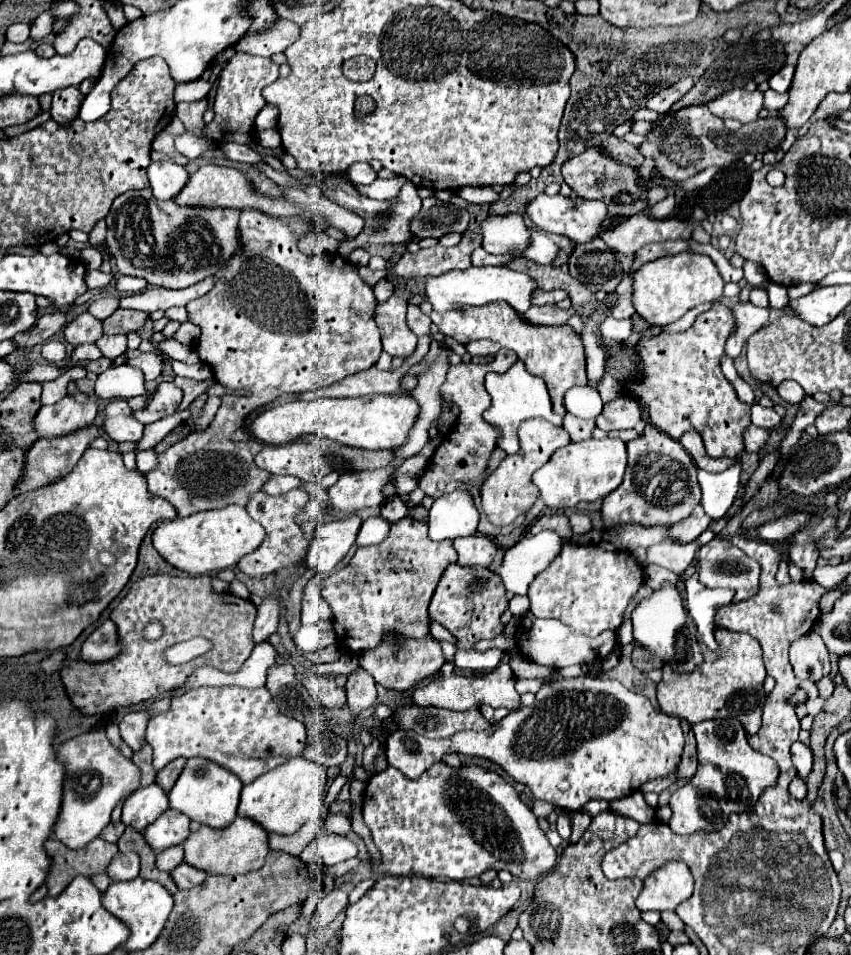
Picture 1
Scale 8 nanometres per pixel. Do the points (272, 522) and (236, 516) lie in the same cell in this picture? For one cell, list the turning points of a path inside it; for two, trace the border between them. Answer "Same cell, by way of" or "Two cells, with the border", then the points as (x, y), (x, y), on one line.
Two cells, with the border (238, 566), (239, 561), (245, 555), (255, 551), (265, 538), (265, 529), (263, 529), (260, 523), (251, 519), (251, 516), (247, 513), (246, 506)

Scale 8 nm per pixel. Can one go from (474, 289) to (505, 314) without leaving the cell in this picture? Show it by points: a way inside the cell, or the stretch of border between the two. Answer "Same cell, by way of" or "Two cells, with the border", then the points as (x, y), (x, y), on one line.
Two cells, with the border (432, 310), (445, 314), (455, 309), (483, 306), (487, 303), (504, 301), (511, 305), (517, 313), (522, 314)

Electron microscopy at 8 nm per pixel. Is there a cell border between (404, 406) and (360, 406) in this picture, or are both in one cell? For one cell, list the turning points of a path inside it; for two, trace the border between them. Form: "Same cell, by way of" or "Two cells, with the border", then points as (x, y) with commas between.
Same cell, by way of (381, 407)

